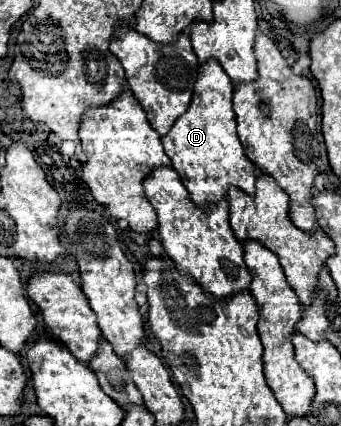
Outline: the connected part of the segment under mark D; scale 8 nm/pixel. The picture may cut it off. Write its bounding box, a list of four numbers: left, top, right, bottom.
[162,62,256,206]

